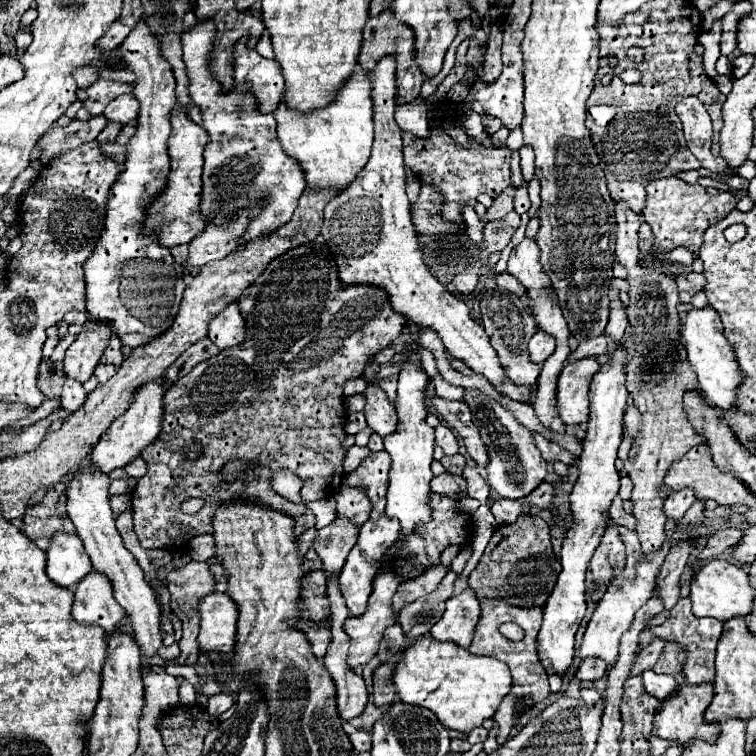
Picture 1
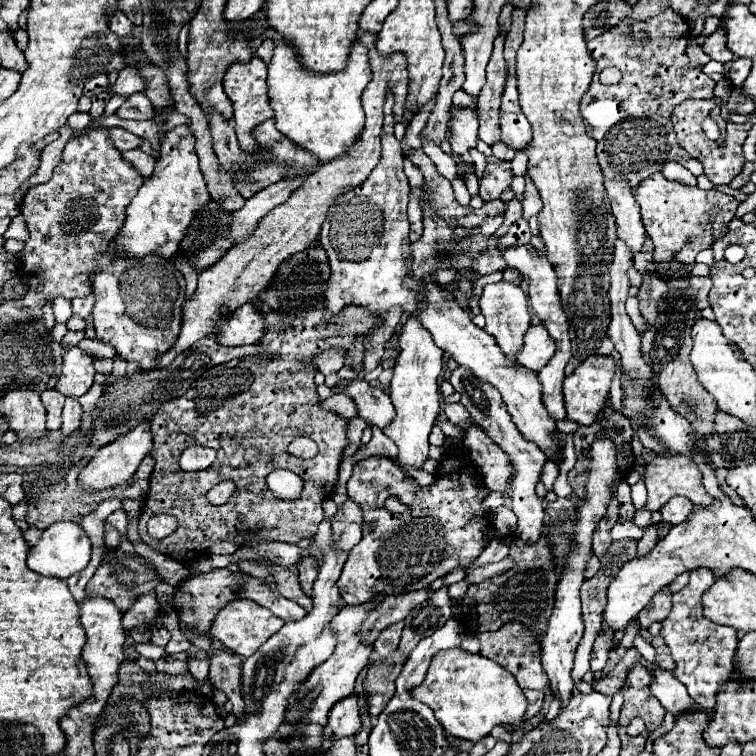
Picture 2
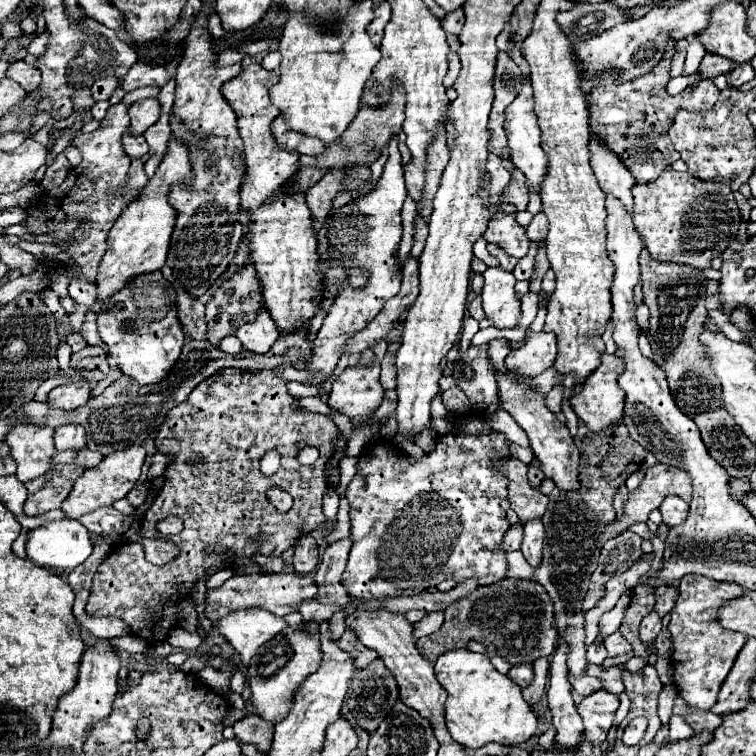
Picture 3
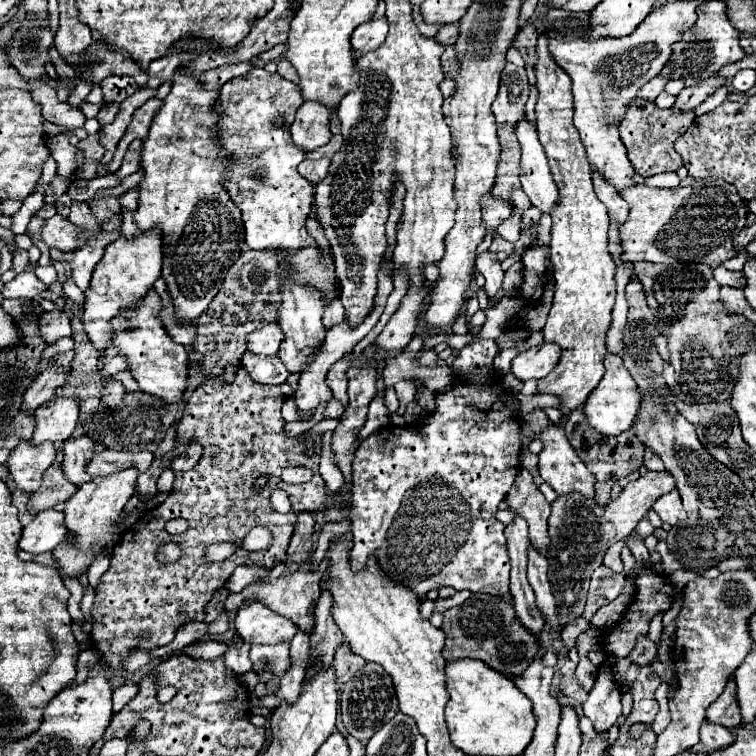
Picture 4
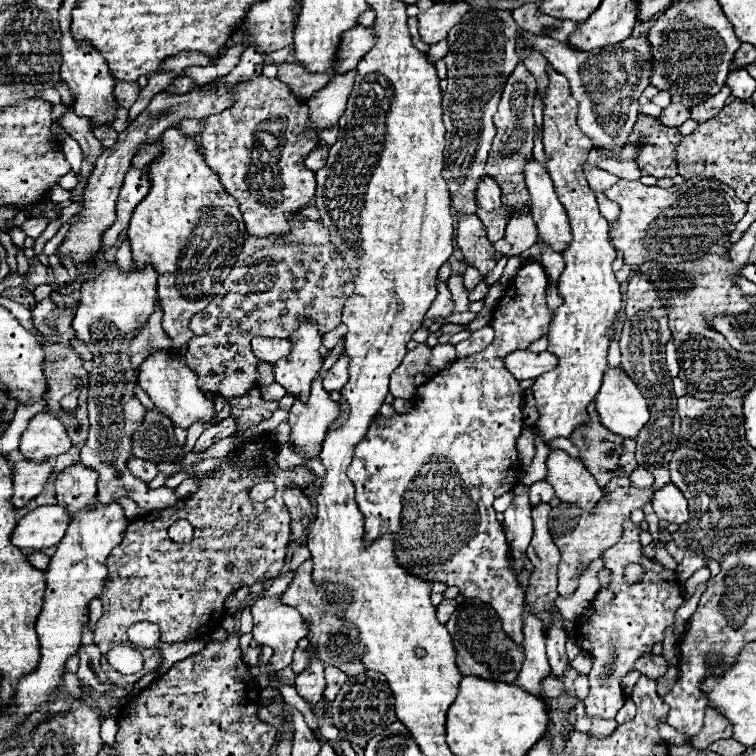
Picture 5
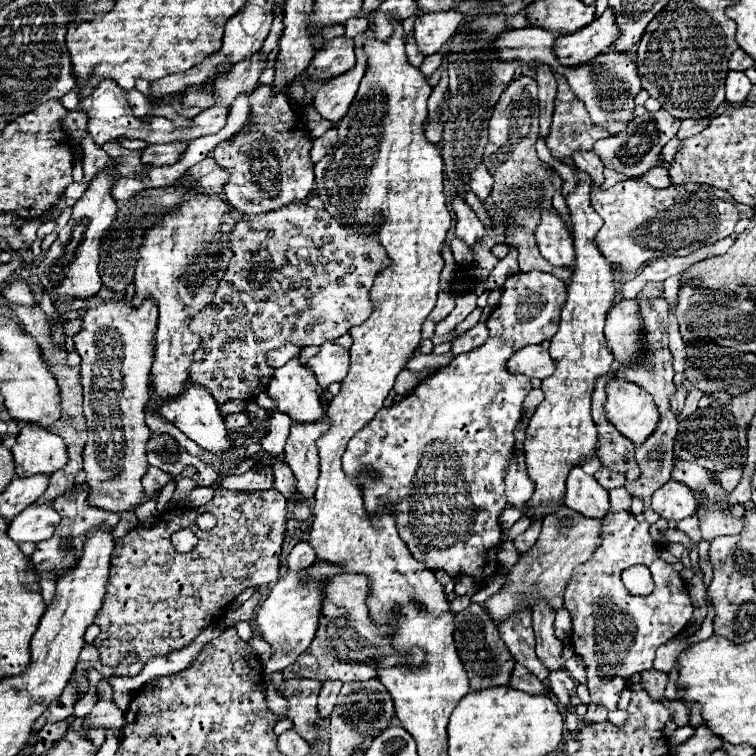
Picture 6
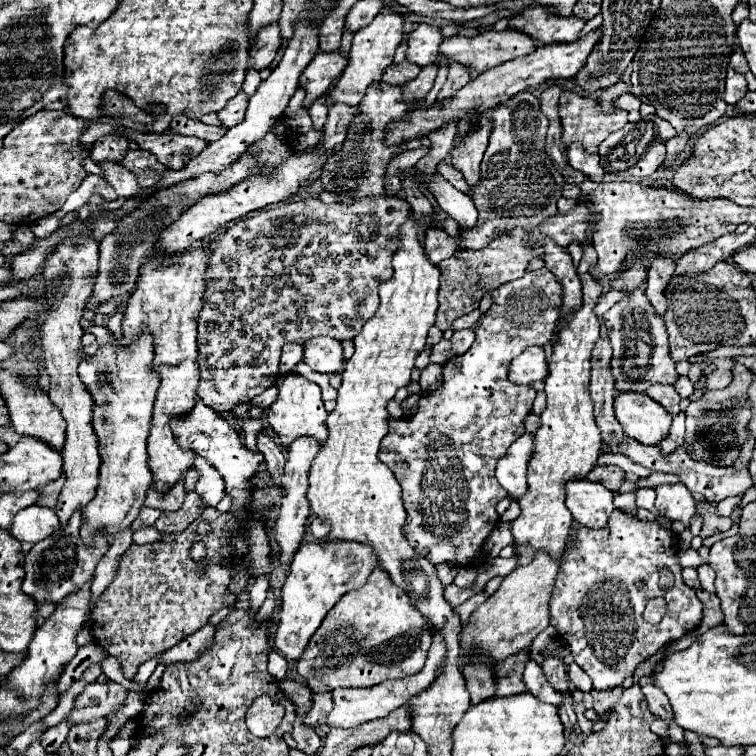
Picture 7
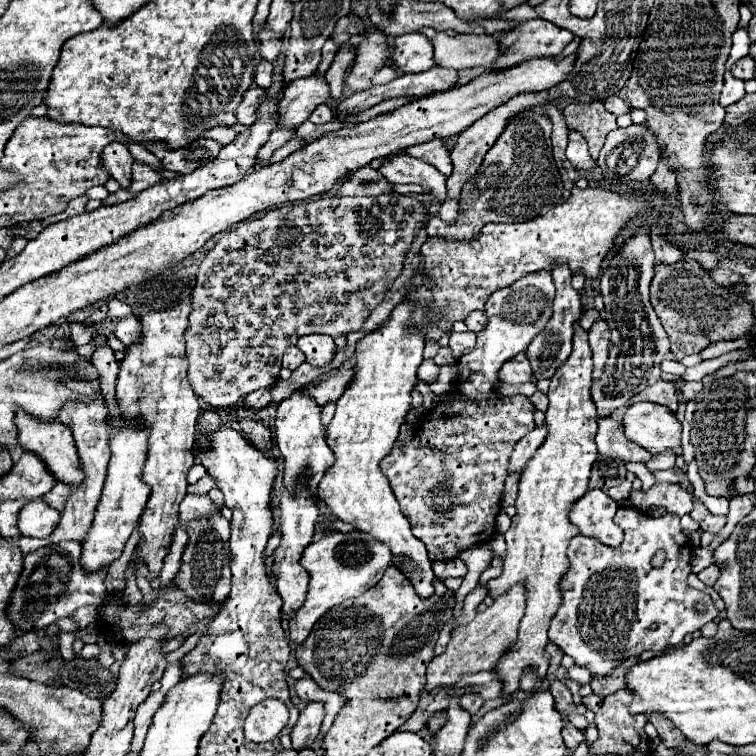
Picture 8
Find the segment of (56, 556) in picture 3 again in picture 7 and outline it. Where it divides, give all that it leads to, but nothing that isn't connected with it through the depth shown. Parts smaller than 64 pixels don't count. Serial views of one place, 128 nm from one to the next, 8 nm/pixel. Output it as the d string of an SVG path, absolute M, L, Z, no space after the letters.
M38 504L20 510L10 526L10 534L20 542L40 542L60 528L60 520L52 508L42 508Z

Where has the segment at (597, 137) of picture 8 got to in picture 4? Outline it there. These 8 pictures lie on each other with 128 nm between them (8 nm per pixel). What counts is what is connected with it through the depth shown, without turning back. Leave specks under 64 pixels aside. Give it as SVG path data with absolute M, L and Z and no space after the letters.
M542 32L536 44L536 126L558 186L558 202L550 212L550 262L556 292L542 334L544 340L552 340L562 348L562 356L556 368L546 378L538 380L538 390L558 394L562 398L560 412L568 414L586 402L588 394L604 376L604 336L616 298L616 264L608 252L608 212L594 194L592 168L586 160L580 134L572 124L572 80L548 54L548 40L548 34Z

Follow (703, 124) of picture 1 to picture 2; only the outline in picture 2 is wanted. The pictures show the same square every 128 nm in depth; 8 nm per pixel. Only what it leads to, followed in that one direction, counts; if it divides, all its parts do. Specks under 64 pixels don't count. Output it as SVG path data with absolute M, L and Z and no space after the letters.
M684 100L682 104L678 104L672 112L672 122L674 122L674 130L678 136L680 146L692 156L698 158L704 164L704 174L708 176L708 180L712 184L730 184L730 180L742 170L744 166L743 144L748 136L748 130L752 127L752 123L747 120L744 124L736 124L732 121L727 122L726 135L724 144L721 148L719 143L714 140L708 140L704 130L702 130L702 122L704 118L710 114L710 110L714 108L714 100Z

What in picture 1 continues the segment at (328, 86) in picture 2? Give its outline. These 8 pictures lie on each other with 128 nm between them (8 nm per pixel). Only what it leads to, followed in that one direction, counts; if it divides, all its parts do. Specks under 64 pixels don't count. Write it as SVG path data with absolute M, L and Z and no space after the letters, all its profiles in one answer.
M354 72L344 84L336 100L310 114L300 114L280 102L274 118L278 122L278 138L286 156L294 158L304 170L308 188L334 188L336 192L346 190L350 182L356 180L360 170L370 160L370 148L374 140L372 124L372 98L370 82L362 72Z

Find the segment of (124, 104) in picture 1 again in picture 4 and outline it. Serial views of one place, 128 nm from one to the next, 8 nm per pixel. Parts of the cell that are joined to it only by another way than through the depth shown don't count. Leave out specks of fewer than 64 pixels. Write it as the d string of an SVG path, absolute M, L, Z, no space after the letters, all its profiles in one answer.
M151 98L142 104L136 112L134 112L134 118L126 130L126 134L122 136L118 148L116 148L116 154L114 154L114 160L110 162L110 172L116 172L120 168L120 162L122 162L122 156L126 152L126 148L130 146L130 142L134 138L146 138L148 136L148 128L150 128L151 122L155 114L160 110L163 105L163 101L158 98Z

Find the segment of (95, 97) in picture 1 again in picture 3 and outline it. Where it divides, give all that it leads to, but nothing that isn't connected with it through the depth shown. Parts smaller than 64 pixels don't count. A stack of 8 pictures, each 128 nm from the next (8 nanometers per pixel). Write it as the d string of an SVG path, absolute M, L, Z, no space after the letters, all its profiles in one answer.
M136 62L126 74L126 78L122 80L122 88L130 92L136 88L144 88L144 86L164 86L168 78L170 76L164 70L164 66L148 66L144 62Z

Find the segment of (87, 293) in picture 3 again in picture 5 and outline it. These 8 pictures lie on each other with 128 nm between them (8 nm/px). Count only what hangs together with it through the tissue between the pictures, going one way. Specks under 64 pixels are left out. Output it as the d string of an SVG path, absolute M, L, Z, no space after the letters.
M130 168L126 172L126 178L124 178L124 186L122 186L117 206L116 206L116 220L104 234L102 234L102 248L100 250L106 250L110 246L114 246L118 242L118 238L122 236L122 232L129 226L131 216L134 212L134 208L138 206L138 202L146 196L150 188L150 180L148 180L148 174L144 170L136 170L136 168Z

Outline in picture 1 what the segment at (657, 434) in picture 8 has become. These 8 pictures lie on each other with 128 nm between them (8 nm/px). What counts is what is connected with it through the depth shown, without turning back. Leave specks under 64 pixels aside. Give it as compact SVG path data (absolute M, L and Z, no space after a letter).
M582 358L562 368L556 388L556 408L564 424L582 424L588 420L588 388L598 368L596 358Z

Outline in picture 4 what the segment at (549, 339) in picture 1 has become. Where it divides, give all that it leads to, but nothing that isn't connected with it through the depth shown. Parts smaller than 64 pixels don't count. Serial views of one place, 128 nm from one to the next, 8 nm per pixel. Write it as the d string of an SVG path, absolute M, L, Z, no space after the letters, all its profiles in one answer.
M544 342L540 346L532 346L526 352L520 352L512 360L512 374L518 380L530 380L530 378L544 378L558 362L560 348L554 342Z

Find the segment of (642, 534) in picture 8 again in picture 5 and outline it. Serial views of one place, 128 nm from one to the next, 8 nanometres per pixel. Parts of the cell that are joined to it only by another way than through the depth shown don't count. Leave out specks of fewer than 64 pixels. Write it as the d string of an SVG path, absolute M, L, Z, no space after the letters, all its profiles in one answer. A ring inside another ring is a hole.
M626 520L622 538L602 554L604 566L612 570L610 586L602 588L596 594L596 598L592 600L592 606L578 620L578 626L576 626L582 650L594 656L594 666L588 674L590 694L584 700L588 716L616 718L616 712L624 704L624 694L620 688L622 676L626 676L626 672L632 670L634 662L644 652L652 652L652 646L656 642L662 642L664 630L672 626L674 622L676 608L684 602L676 572L666 570L662 564L642 556L638 532L640 530L630 520ZM630 562L642 564L644 576L640 582L634 582L634 584L626 582L624 568Z

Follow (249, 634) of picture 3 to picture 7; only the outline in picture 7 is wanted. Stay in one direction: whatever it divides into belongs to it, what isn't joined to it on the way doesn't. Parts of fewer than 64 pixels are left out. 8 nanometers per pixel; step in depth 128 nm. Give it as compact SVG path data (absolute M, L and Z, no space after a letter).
M306 542L298 548L292 558L290 572L282 586L282 604L276 612L276 632L274 648L286 660L298 660L312 638L312 634L322 624L326 612L344 596L346 592L360 588L368 574L376 568L376 558L364 544L358 542Z

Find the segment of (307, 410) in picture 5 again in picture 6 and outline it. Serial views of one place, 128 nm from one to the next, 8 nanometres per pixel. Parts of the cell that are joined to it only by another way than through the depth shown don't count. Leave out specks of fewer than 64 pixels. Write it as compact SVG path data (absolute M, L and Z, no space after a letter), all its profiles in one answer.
M324 412L322 420L316 420L316 424L298 424L292 422L290 434L286 440L286 462L292 468L296 476L298 492L304 494L304 498L314 496L314 488L318 482L318 450L316 440L328 430L330 416Z

